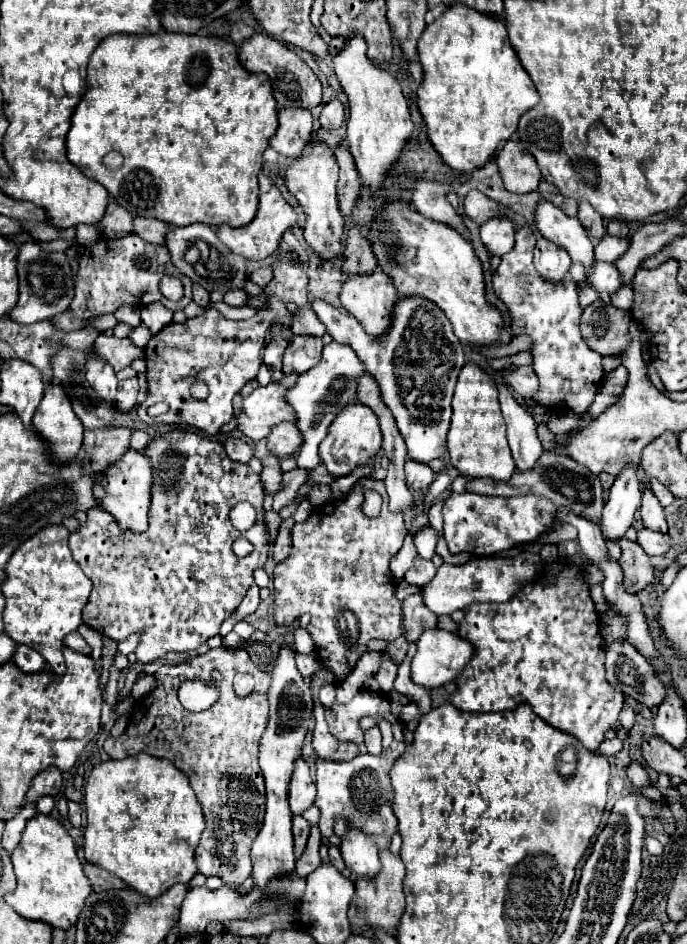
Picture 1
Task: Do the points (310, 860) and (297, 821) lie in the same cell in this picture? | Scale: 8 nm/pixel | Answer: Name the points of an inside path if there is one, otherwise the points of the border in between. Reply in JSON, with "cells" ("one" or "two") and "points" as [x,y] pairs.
{"cells":"two","points":[[297,858],[300,858],[304,854],[304,851],[306,850],[309,834],[311,831],[311,826]]}

